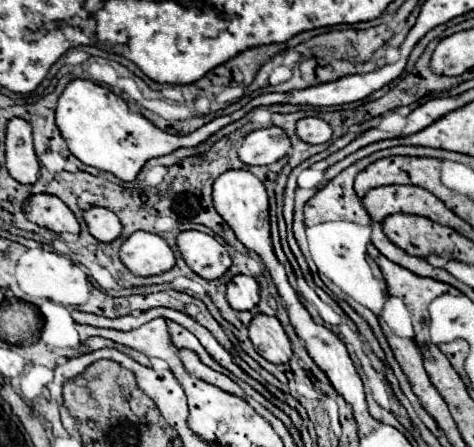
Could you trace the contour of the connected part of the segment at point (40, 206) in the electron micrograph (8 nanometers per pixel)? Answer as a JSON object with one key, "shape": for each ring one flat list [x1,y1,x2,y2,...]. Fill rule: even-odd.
{"shape":[[30,195,24,203,24,215,54,233,80,233,80,225,70,207,56,195]]}

